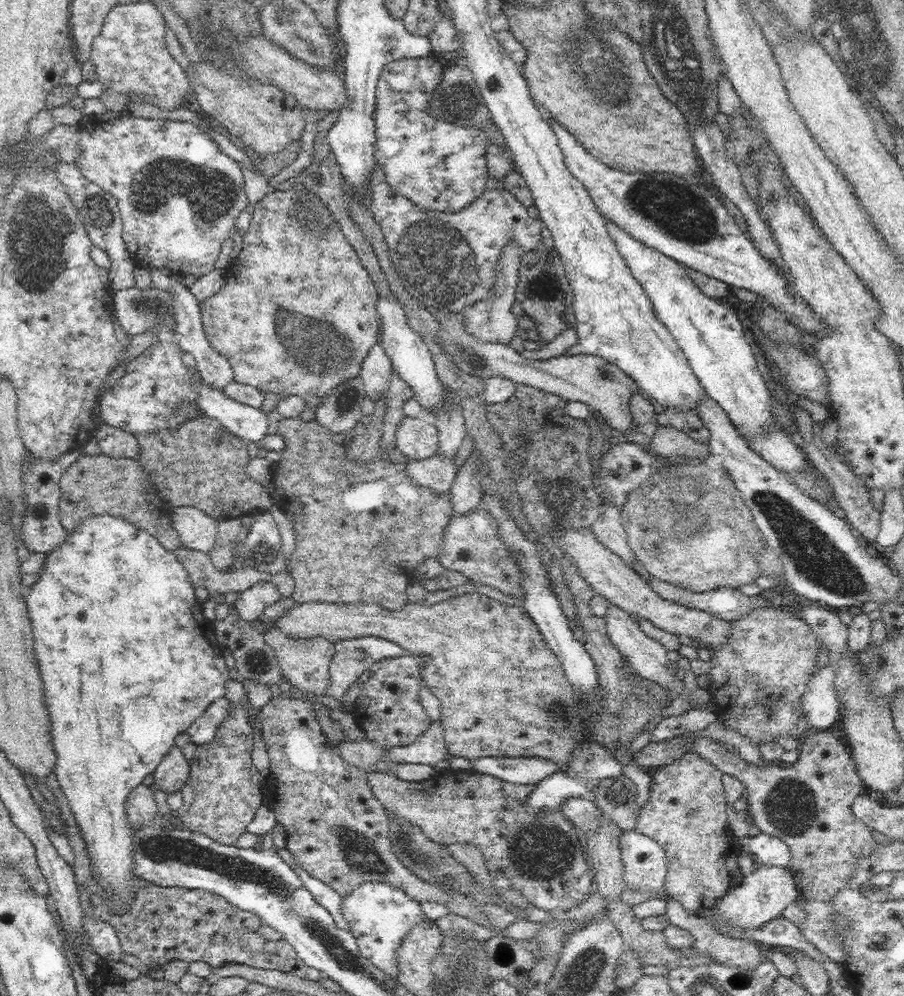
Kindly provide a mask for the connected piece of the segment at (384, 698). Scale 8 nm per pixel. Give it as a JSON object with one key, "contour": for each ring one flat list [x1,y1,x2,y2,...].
{"contour":[[412,654,376,661,371,675,364,682,362,696,351,710,358,726,365,730,365,738,386,749,394,746,408,748,429,726,431,720,422,707,420,690,424,687,420,664,423,659]]}

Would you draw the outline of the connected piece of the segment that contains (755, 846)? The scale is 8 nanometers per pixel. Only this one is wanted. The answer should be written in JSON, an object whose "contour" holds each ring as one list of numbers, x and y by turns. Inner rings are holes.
{"contour":[[760,833,754,837,746,836,737,839,736,847,750,853,757,863,782,865,782,867,789,868,791,860,789,848,782,840,773,835]]}

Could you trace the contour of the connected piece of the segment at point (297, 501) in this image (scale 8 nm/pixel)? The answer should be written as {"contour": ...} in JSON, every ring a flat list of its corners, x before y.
{"contour":[[292,417,283,418,278,422,278,435,282,437,286,448,281,451,281,459,274,464,276,467,276,488,284,494,286,502,288,502,288,510,292,512,295,520,295,535,296,547,290,558,287,572,293,577,295,588,292,598,296,605,305,603,344,603,344,604,358,604,370,603,378,605,384,609,397,610,402,608,407,602,406,590,410,586,410,573,416,572,424,560,433,558,438,560,443,550,444,528,448,524,450,517,453,515,452,503,450,503,450,494,442,493,441,495,436,491,416,483,408,473,404,473,402,467,392,463,392,461,384,461,379,457,370,462,360,463,356,459,348,459,346,455,347,448,344,445,337,444,332,441,333,434,318,423,316,419,311,419,304,422,302,418]]}

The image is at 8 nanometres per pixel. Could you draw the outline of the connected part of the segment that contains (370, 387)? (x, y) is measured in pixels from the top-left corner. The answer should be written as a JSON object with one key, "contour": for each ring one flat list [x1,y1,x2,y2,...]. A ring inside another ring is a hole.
{"contour":[[378,342,366,353,359,377,366,389,366,396,374,402,389,389,392,370,390,358,386,356,383,345]]}

